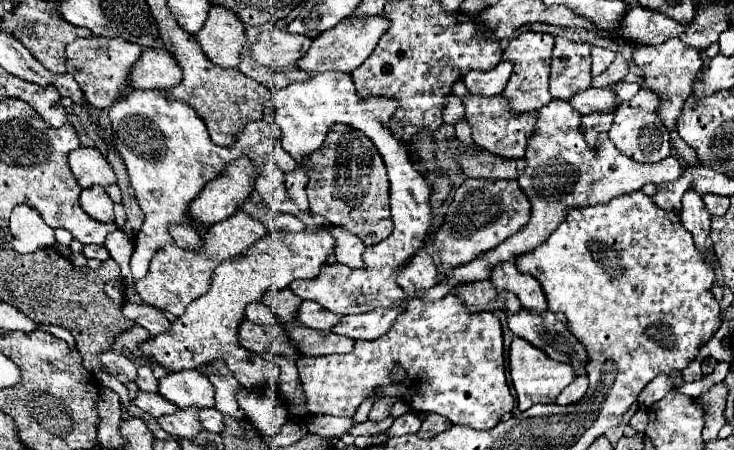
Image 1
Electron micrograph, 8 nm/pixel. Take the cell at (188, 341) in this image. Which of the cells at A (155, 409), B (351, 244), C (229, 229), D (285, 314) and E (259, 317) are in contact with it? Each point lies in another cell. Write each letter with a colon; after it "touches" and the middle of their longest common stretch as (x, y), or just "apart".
A: apart
B: touches (334, 239)
C: touches (214, 269)
D: touches (273, 289)
E: touches (247, 305)

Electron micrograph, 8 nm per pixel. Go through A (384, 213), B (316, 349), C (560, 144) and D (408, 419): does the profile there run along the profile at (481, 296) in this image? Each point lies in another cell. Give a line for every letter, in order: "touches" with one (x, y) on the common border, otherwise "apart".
A: apart
B: apart
C: touches (470, 284)
D: apart

